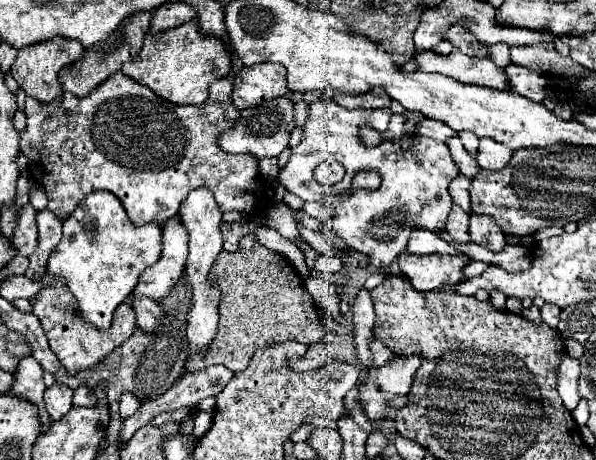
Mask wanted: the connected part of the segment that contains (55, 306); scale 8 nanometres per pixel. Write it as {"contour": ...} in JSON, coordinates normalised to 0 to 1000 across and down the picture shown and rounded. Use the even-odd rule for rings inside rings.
{"contour":[[[99,611],[99,620],[69,624],[65,637],[59,646],[52,646],[52,663],[55,663],[55,680],[72,702],[72,715],[82,733],[82,750],[86,750],[89,767],[99,776],[102,793],[116,811],[133,811],[133,807],[143,807],[153,793],[166,789],[193,754],[206,750],[223,728],[223,715],[227,715],[227,680],[216,659],[203,659],[193,672],[190,707],[183,711],[183,720],[153,715],[153,707],[146,707],[146,698],[139,698],[139,689],[133,689],[133,676],[126,672],[126,650],[119,646],[119,637],[112,637],[112,620],[106,620],[106,611]]]}

